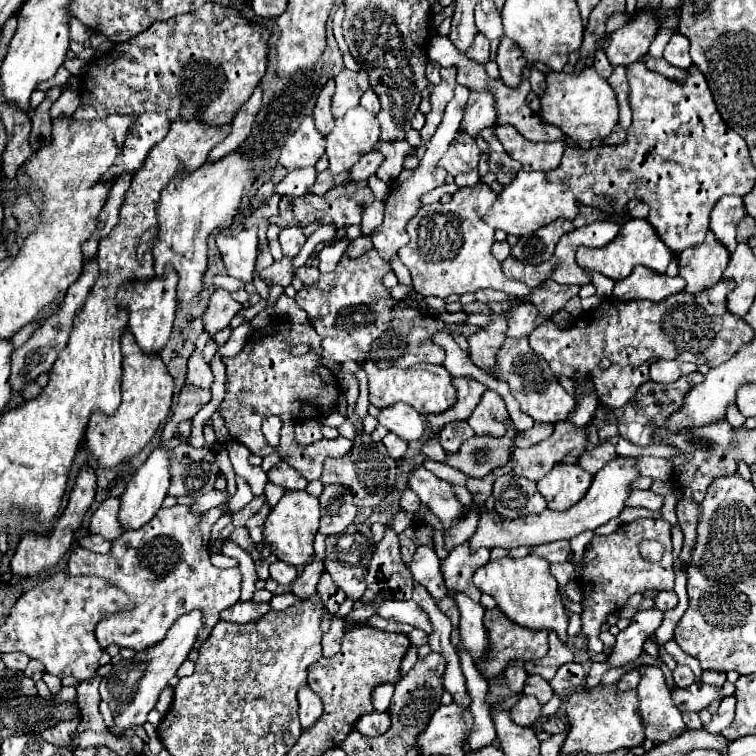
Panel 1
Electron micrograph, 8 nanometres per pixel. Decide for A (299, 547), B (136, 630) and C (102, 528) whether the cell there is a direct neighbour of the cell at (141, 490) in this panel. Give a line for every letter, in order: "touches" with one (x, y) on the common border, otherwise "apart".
A: apart
B: touches (147, 522)
C: touches (118, 515)

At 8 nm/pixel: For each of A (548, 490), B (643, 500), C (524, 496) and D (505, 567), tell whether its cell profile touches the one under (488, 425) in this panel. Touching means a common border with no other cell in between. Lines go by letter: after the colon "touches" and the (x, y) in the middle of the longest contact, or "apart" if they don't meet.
A: apart
B: apart
C: apart
D: apart

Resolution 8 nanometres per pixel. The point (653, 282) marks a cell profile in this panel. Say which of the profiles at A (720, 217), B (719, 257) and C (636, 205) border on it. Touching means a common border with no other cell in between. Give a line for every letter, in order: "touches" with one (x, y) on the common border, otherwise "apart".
A: apart
B: touches (684, 281)
C: apart

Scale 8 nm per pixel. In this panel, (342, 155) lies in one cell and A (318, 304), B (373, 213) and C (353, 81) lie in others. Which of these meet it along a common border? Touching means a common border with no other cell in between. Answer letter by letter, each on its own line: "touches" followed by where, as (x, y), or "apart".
A: apart
B: apart
C: touches (346, 111)

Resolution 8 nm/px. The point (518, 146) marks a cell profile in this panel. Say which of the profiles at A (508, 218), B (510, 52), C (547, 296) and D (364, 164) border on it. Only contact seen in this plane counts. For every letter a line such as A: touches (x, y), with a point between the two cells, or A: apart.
A: touches (534, 170)
B: apart
C: apart
D: apart

